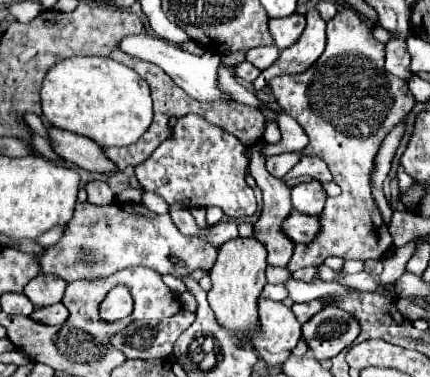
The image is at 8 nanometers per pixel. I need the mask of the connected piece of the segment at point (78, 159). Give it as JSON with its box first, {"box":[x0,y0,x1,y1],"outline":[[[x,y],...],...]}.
{"box":[48,129,114,175],"outline":[[[48,129],[50,133],[50,143],[52,143],[52,149],[64,159],[64,161],[70,161],[74,165],[78,165],[80,169],[86,169],[86,171],[92,171],[92,173],[102,173],[102,175],[108,175],[108,173],[114,173],[114,163],[106,157],[104,149],[82,137],[82,135],[70,135],[68,131],[62,131],[62,129]]]}

